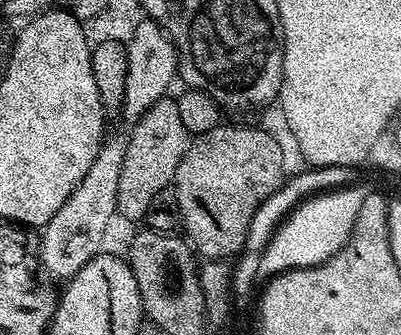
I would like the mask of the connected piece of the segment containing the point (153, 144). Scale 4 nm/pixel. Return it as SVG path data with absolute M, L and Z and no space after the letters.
M165 98L154 102L144 116L131 125L132 133L127 133L126 156L122 158L122 174L118 178L117 213L128 220L143 221L150 201L158 190L169 187L175 181L176 171L186 154L190 143L190 133L182 126L175 99Z

